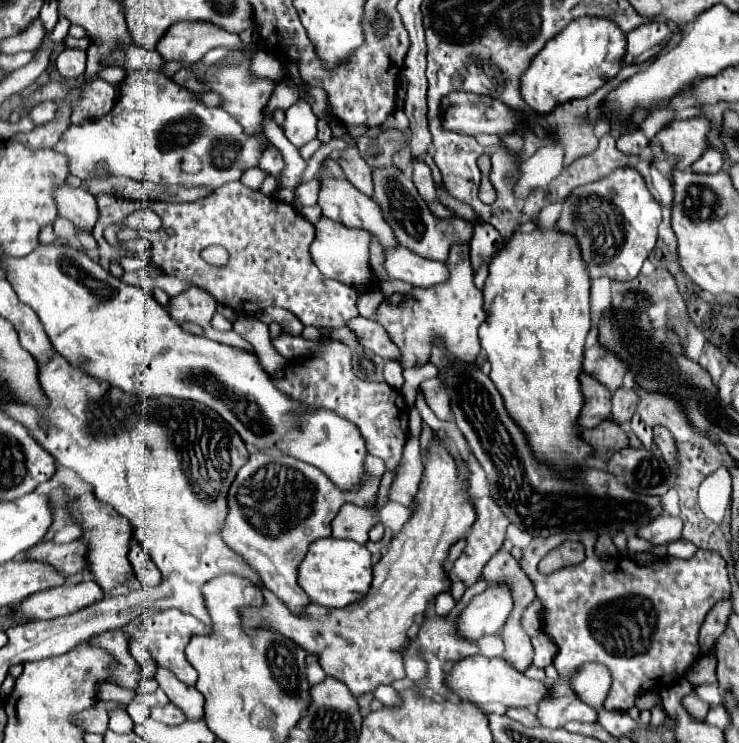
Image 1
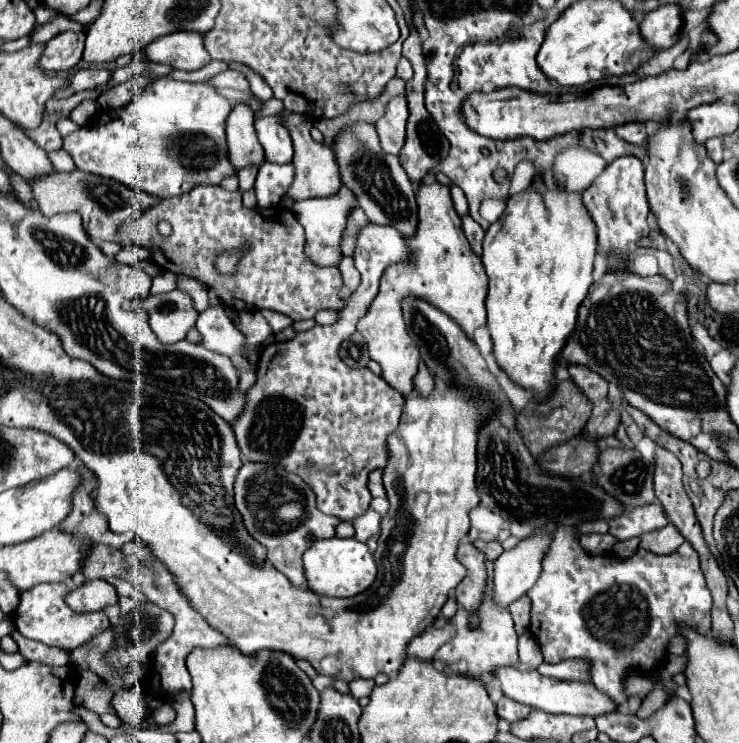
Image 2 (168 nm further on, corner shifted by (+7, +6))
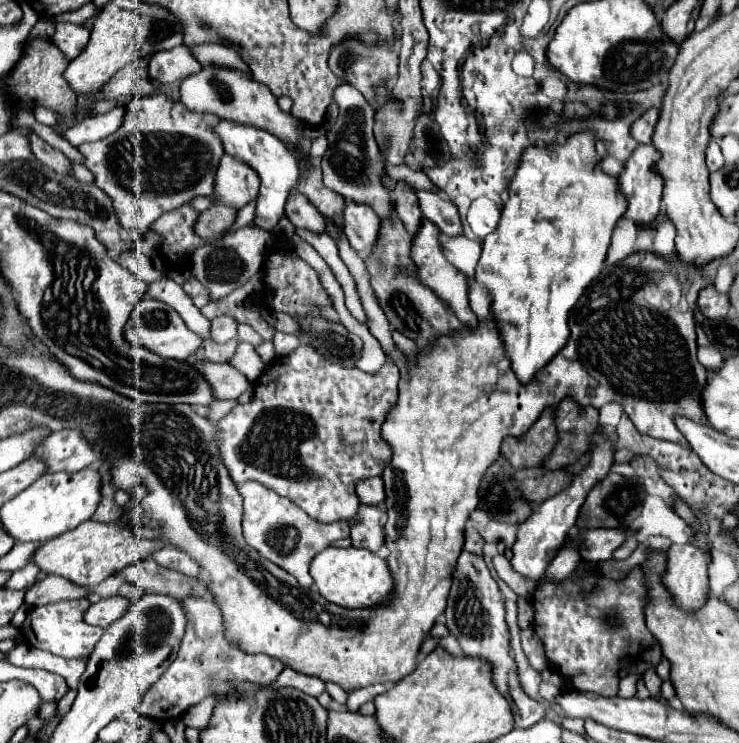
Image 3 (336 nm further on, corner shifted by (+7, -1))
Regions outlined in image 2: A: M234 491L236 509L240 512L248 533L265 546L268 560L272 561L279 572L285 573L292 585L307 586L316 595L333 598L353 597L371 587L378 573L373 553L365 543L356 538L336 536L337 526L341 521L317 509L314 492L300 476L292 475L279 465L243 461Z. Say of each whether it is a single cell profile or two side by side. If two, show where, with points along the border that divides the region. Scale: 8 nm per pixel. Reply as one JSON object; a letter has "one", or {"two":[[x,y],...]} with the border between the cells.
{"A":{"two":[[335,535],[317,539],[303,553],[302,564],[306,585]]}}

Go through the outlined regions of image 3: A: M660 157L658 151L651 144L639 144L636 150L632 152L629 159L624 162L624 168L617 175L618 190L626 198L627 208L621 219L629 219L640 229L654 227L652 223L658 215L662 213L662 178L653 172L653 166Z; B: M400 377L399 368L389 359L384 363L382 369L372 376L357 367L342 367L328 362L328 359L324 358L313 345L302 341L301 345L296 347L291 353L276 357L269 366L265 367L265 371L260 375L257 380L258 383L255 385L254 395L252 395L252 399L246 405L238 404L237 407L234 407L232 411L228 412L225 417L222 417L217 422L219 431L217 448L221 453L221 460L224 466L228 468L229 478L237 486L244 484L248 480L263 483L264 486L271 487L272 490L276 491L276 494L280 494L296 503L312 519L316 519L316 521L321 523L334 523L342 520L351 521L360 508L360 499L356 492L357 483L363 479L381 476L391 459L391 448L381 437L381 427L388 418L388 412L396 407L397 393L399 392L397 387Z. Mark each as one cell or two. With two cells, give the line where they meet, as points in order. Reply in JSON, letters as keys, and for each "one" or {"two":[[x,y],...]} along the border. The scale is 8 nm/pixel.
{"A":"one","B":"one"}

